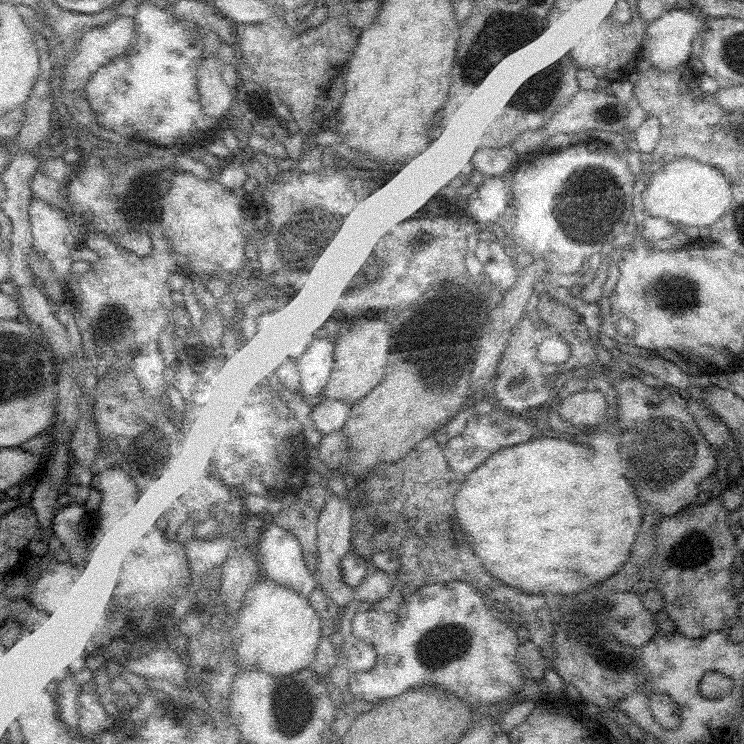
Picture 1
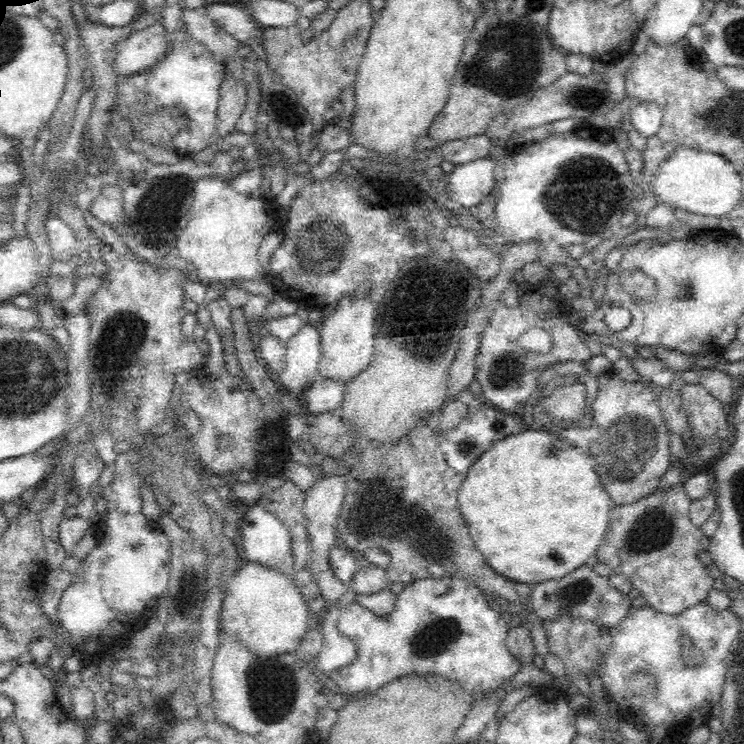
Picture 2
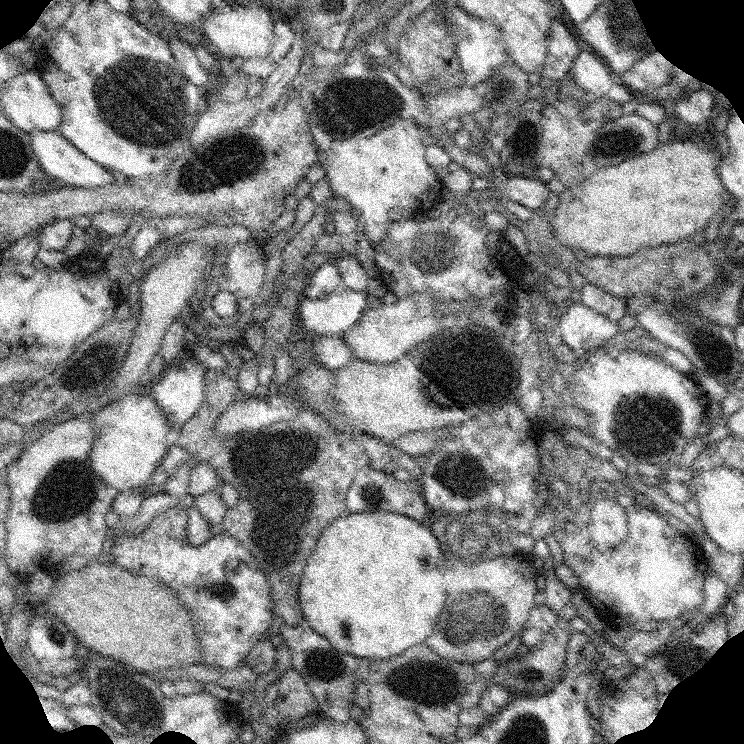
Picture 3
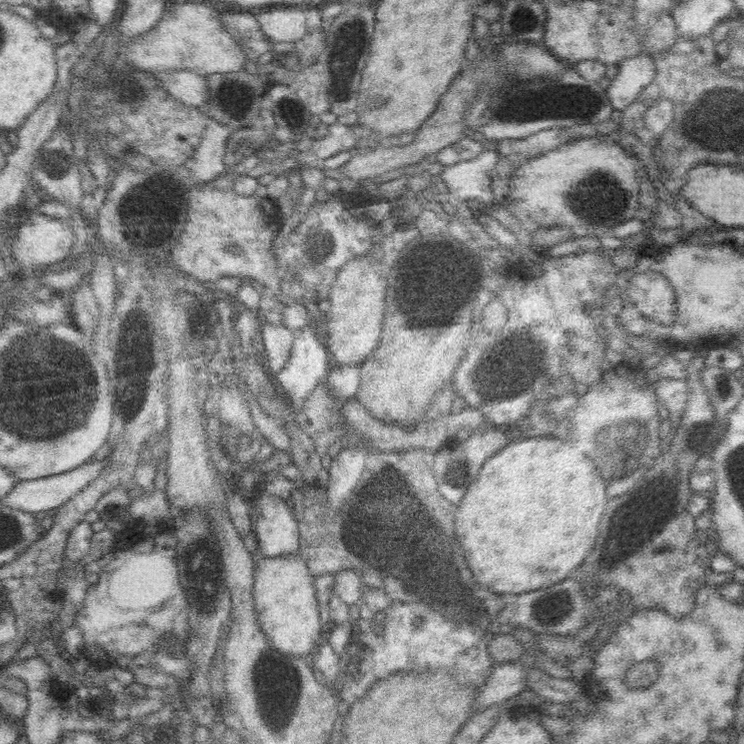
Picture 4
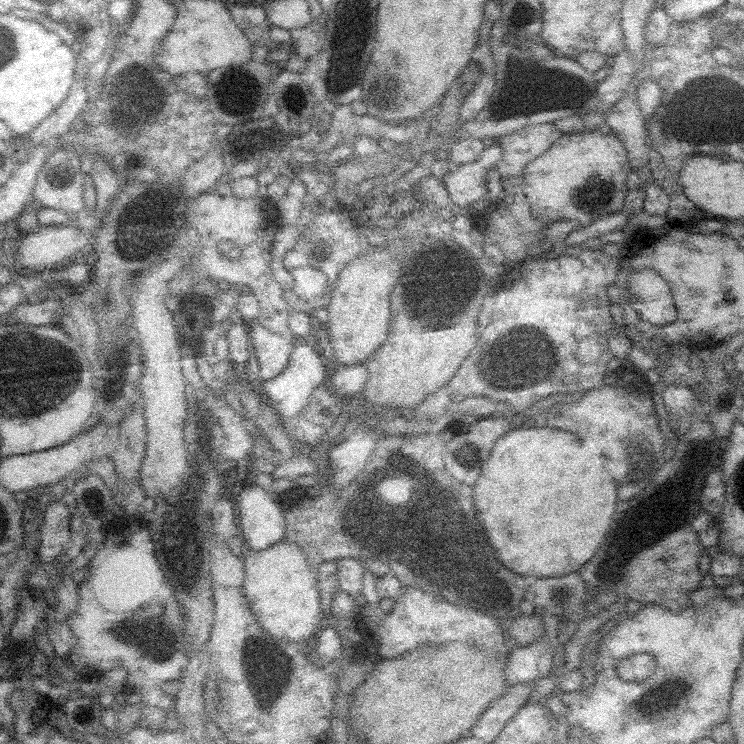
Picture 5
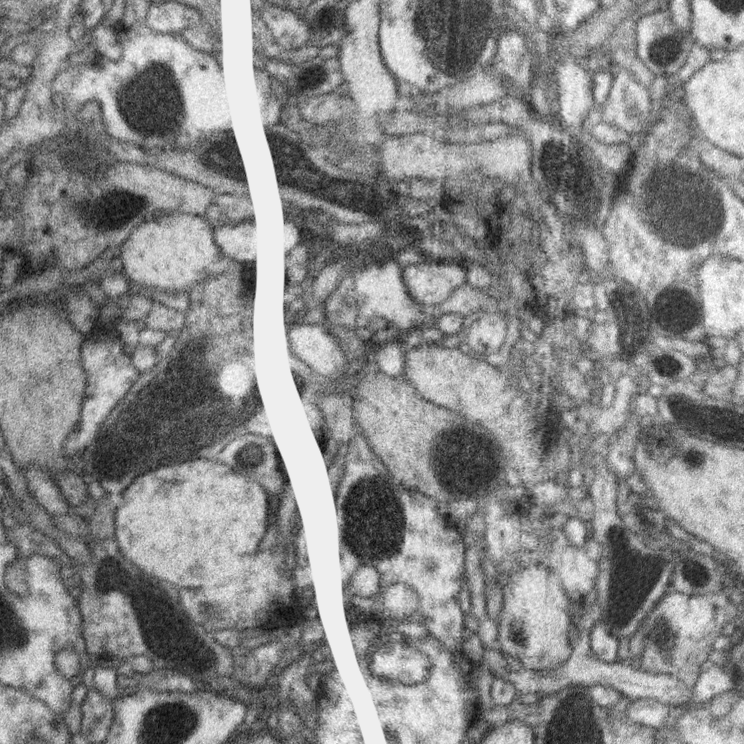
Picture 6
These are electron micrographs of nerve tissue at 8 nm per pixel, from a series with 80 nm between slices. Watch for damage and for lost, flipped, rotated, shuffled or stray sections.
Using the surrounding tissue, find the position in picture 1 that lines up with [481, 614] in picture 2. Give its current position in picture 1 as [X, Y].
[489, 621]

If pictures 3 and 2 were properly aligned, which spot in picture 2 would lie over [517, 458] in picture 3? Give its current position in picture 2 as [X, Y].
[531, 315]

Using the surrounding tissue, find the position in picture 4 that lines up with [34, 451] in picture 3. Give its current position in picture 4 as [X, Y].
[230, 687]

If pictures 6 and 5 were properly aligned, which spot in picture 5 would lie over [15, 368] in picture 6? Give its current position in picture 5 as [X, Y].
[427, 714]

